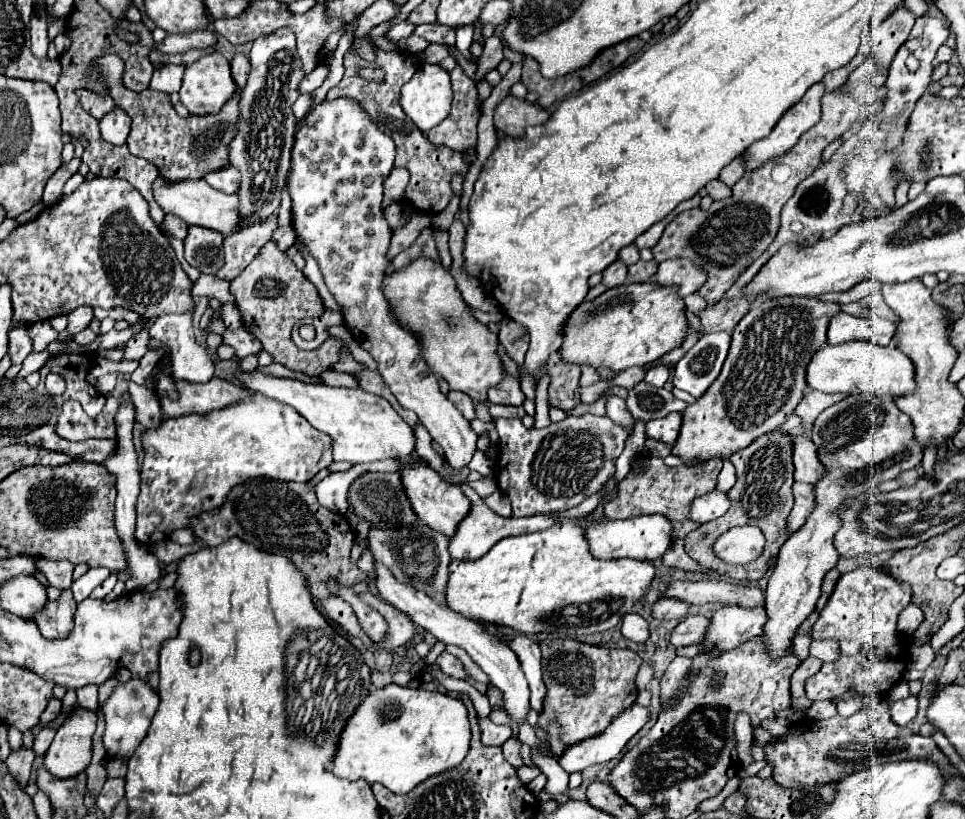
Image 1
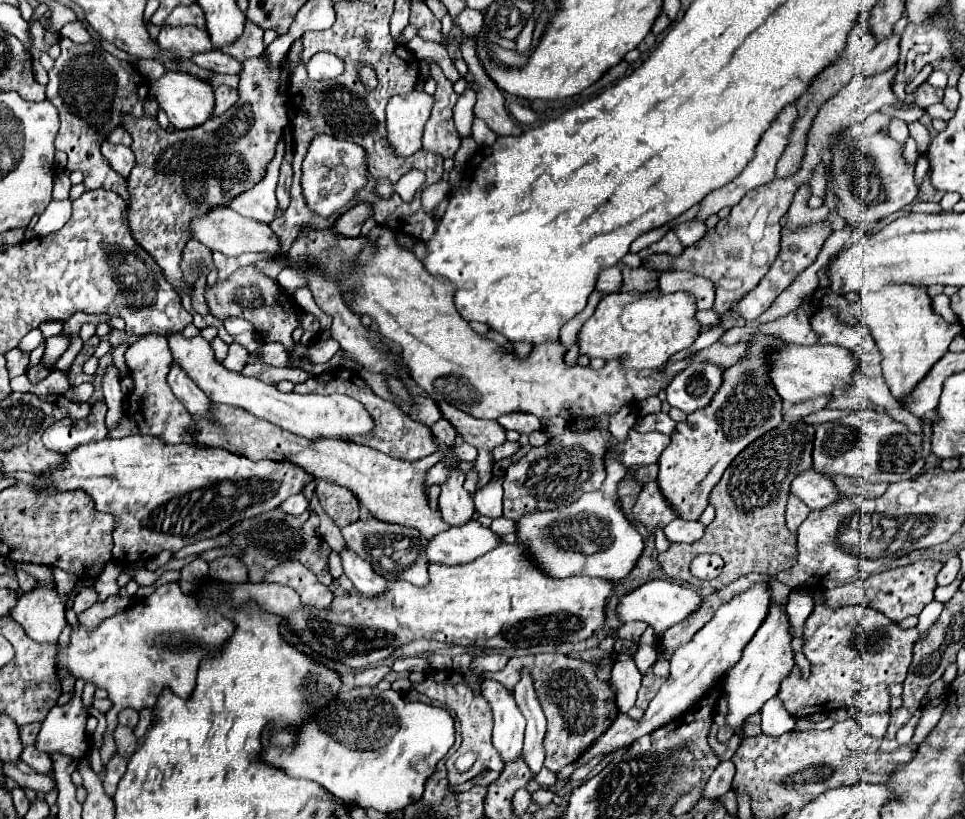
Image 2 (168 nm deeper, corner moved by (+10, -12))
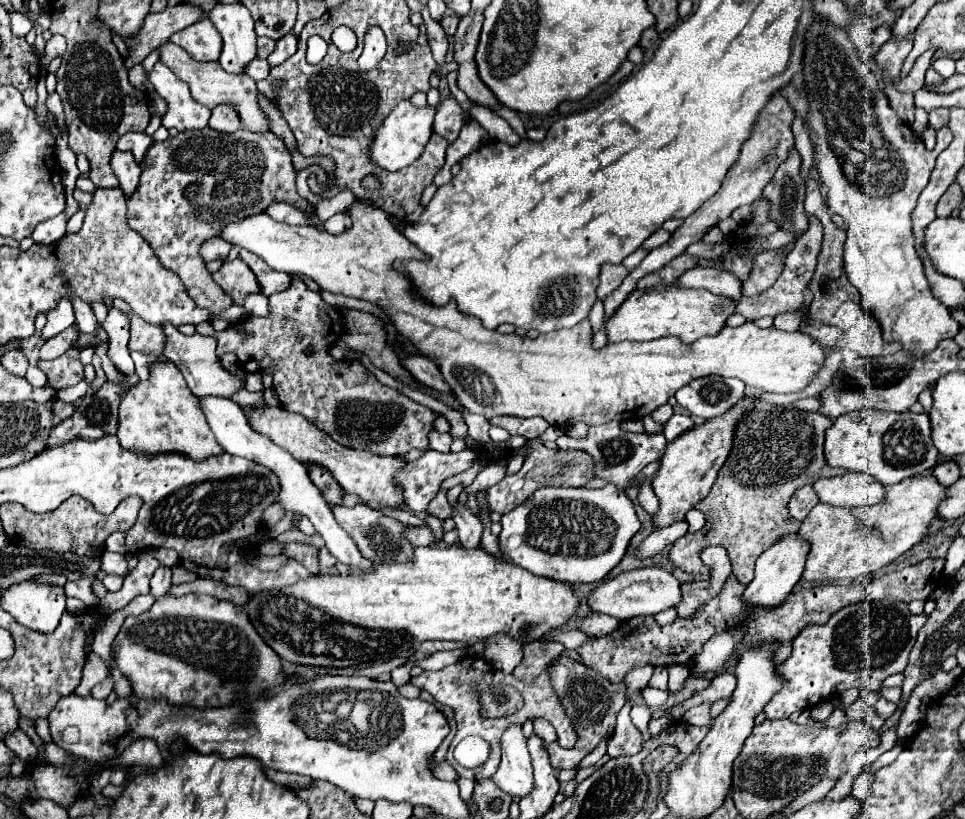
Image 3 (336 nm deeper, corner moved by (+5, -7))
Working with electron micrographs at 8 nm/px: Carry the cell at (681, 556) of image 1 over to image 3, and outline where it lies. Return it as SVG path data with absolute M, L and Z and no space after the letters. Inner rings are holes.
M641 480L639 482L639 492L637 492L637 500L639 500L639 506L643 510L647 510L647 514L655 514L659 510L659 502L653 494L653 488L651 488L651 480Z

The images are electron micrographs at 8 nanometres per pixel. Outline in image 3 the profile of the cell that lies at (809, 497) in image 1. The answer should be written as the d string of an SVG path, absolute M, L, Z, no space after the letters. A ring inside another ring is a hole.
M807 484L807 486L801 486L801 488L793 494L793 498L789 500L787 508L789 508L789 514L791 514L793 518L805 520L807 514L811 512L811 508L813 508L817 502L819 502L819 498L817 498L813 486Z

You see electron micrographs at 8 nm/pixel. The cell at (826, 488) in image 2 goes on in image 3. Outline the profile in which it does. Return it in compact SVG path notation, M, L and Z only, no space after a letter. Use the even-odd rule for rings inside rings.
M847 472L843 476L821 478L815 484L821 502L843 508L875 506L885 500L885 486L867 472Z

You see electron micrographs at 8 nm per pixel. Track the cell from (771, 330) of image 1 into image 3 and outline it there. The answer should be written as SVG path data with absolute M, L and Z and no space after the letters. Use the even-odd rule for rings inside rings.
M753 404L737 406L733 412L725 412L725 416L717 416L717 420L707 420L703 426L695 426L685 432L685 436L679 436L675 442L667 444L667 450L661 456L661 468L653 478L653 492L659 500L659 512L653 516L653 530L685 520L685 514L697 504L697 500L709 494L709 488L717 480L717 472L727 460L733 444L733 426L751 406Z

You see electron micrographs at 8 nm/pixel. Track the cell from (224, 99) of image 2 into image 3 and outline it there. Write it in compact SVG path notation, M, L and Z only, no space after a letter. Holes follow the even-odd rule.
M215 108L211 112L211 120L209 120L209 128L223 132L223 134L231 134L239 130L239 120L237 120L237 112L233 112L233 108Z

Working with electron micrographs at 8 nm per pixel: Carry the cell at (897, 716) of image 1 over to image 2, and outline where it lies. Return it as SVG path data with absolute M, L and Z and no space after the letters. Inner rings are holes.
M878 713L878 715L860 715L860 725L876 739L882 739L890 725L890 713Z

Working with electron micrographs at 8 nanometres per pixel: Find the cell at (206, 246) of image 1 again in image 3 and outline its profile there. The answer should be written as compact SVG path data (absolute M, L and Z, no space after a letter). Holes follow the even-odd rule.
M209 238L203 246L201 246L201 256L205 262L209 260L225 260L227 254L231 250L231 244L227 244L221 238Z

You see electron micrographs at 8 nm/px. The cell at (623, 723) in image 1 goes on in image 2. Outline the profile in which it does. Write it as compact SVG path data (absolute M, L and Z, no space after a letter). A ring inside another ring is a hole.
M756 583L746 593L740 593L732 601L720 605L714 617L692 637L692 641L676 649L676 653L670 659L670 675L660 687L658 695L650 701L650 707L646 709L644 717L630 719L626 713L620 713L618 719L574 761L574 765L584 767L596 757L612 755L622 747L632 745L636 739L660 729L672 719L678 719L684 713L688 713L688 709L692 709L692 705L696 705L708 693L708 689L712 689L724 677L724 673L732 665L736 665L736 661L740 661L744 645L752 639L752 635L764 621L768 605L770 605L770 589L764 583Z

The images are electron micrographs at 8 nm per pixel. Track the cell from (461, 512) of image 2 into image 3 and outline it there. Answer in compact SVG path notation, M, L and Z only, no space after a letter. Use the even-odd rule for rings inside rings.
M457 504L453 510L455 510L453 520L457 524L461 546L467 550L477 550L481 544L481 534L483 534L481 520L475 514L471 514L471 510L467 506Z

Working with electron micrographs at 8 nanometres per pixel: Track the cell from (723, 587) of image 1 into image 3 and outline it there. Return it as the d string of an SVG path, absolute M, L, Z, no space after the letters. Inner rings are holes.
M637 568L629 572L621 572L619 576L601 582L587 596L587 604L593 612L601 612L617 618L619 622L629 620L633 616L653 616L669 606L677 606L681 602L679 580L663 568Z

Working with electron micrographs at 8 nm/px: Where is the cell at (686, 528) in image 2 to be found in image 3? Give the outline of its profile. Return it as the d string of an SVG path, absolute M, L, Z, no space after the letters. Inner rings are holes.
M683 520L683 522L671 524L669 528L661 528L661 530L651 532L651 534L635 548L635 558L637 558L637 560L647 560L647 558L659 554L665 546L669 546L669 544L673 544L675 540L679 540L681 536L685 536L685 534L687 534L687 528L689 528L689 524Z

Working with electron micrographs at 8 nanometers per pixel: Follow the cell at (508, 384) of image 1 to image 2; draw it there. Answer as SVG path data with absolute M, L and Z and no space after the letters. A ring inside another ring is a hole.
M504 413L496 421L504 425L504 429L514 429L526 435L530 435L534 429L540 429L540 419L530 413Z

